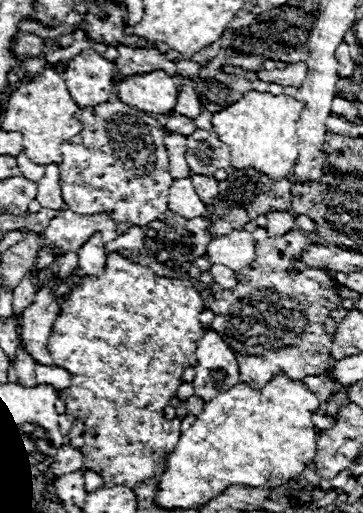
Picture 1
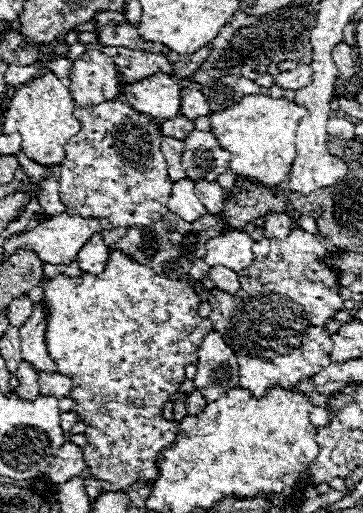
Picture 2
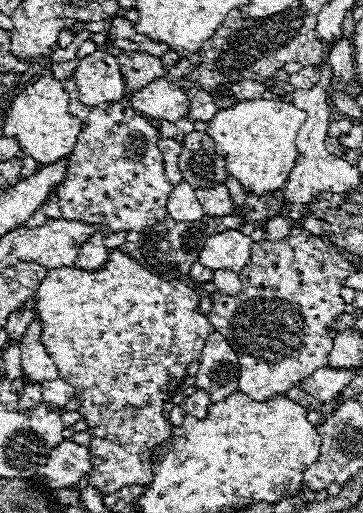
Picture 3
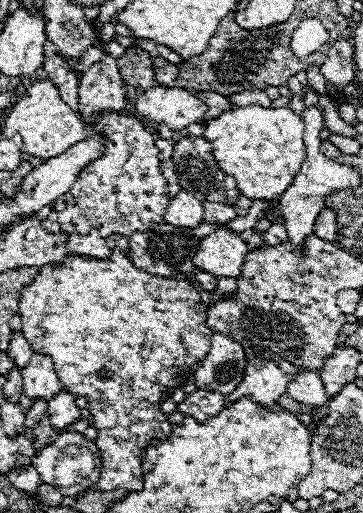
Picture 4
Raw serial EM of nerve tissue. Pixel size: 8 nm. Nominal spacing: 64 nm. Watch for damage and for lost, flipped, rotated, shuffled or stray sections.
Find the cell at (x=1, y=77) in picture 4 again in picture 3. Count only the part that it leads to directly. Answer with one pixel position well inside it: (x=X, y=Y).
(x=0, y=42)

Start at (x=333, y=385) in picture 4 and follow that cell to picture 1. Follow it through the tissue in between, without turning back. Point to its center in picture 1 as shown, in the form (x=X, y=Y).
(x=355, y=335)

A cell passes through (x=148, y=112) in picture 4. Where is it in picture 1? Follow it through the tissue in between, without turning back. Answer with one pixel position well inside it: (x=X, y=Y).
(x=156, y=93)

